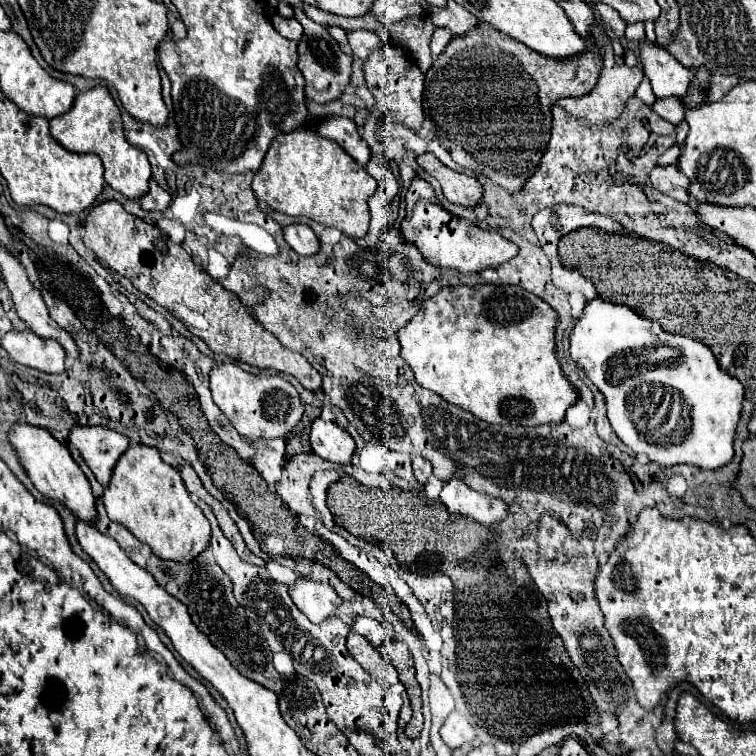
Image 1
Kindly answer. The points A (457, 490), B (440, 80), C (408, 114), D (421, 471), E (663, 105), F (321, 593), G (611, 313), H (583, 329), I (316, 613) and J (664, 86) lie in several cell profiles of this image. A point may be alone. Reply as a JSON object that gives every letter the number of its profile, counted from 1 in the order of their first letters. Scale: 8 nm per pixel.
{"A":1,"B":2,"C":3,"D":4,"E":5,"F":6,"G":7,"H":7,"I":6,"J":8}

